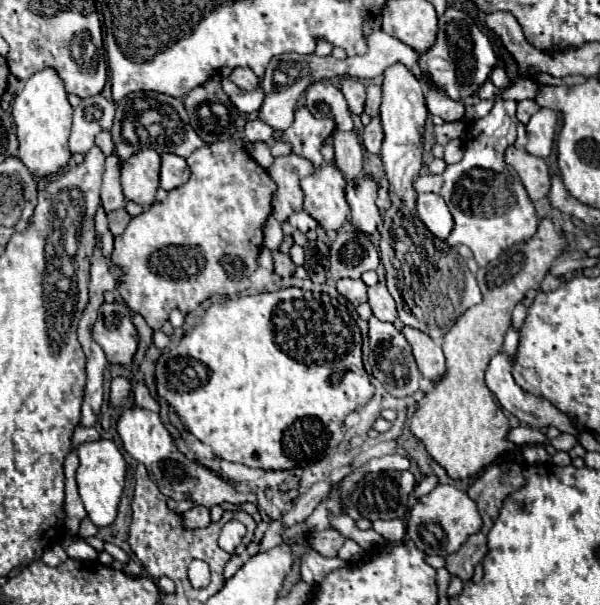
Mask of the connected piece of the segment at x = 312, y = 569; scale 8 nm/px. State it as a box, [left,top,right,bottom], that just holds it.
[301,550,347,586]

